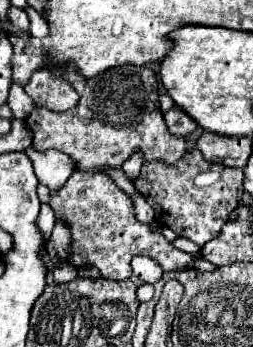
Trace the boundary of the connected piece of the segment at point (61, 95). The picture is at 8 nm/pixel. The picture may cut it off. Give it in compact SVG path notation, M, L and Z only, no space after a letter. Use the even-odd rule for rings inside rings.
M45 68L31 76L25 92L37 106L53 108L53 112L67 112L79 102L79 94L71 88L71 84L59 72Z

